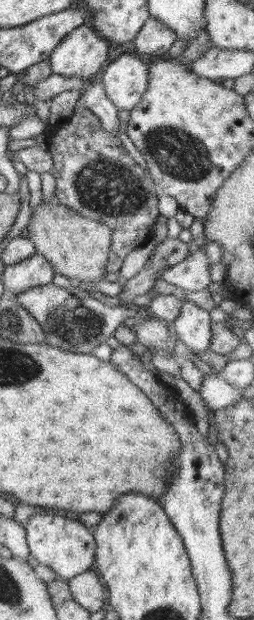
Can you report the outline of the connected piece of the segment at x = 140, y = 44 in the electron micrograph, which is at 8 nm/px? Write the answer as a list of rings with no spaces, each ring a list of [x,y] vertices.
[[[149,17],[133,40],[135,54],[166,56],[176,39],[176,34],[166,24],[155,17]]]

